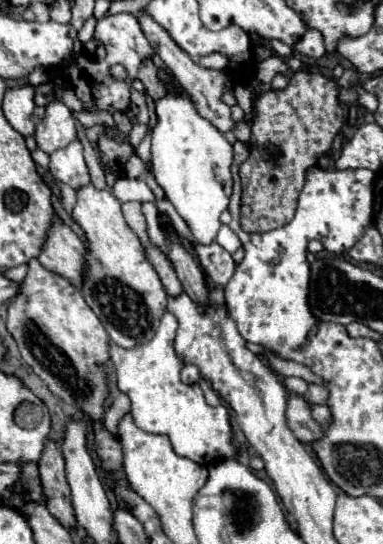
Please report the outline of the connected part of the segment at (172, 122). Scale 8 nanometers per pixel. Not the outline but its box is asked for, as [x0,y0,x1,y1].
[151,69,233,245]

